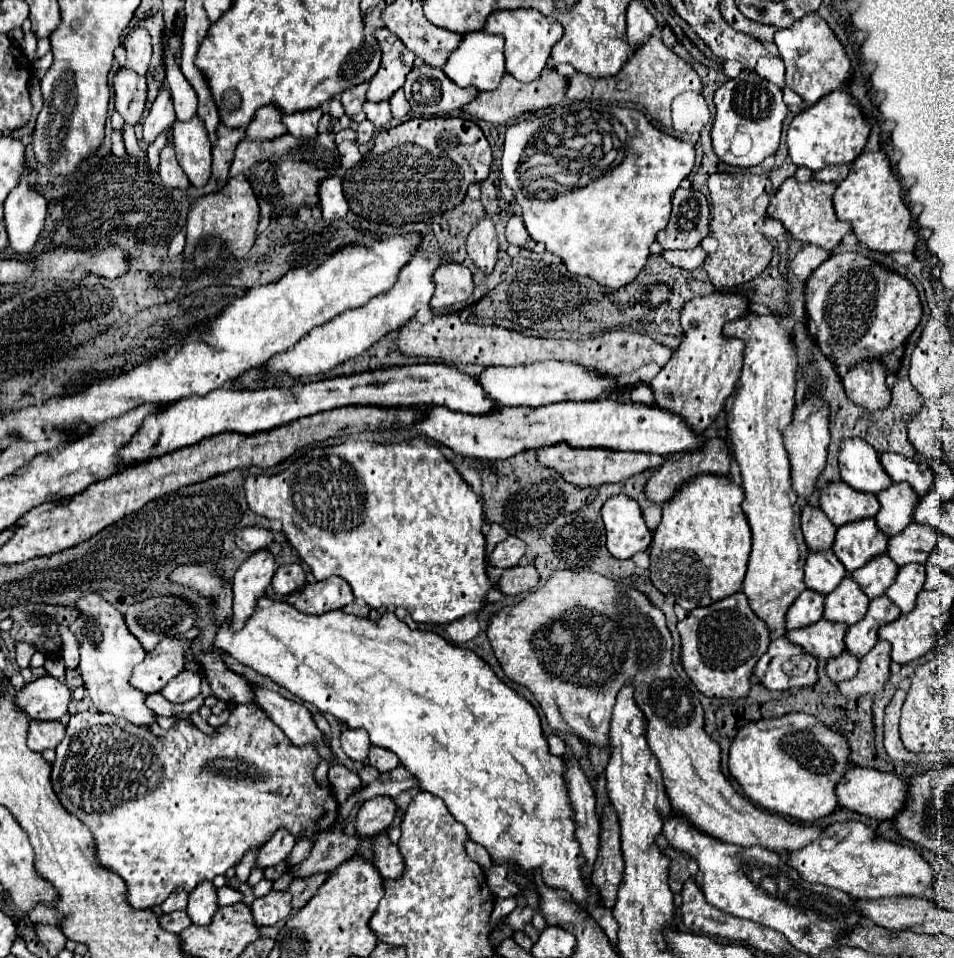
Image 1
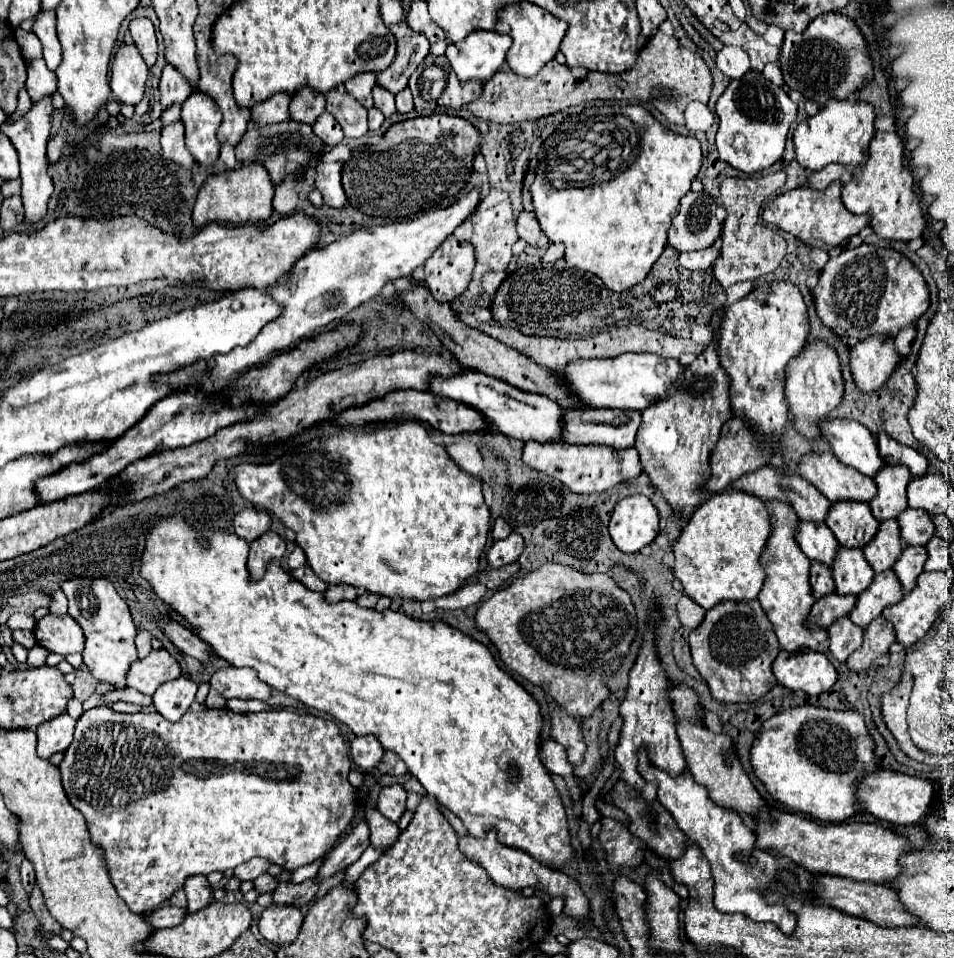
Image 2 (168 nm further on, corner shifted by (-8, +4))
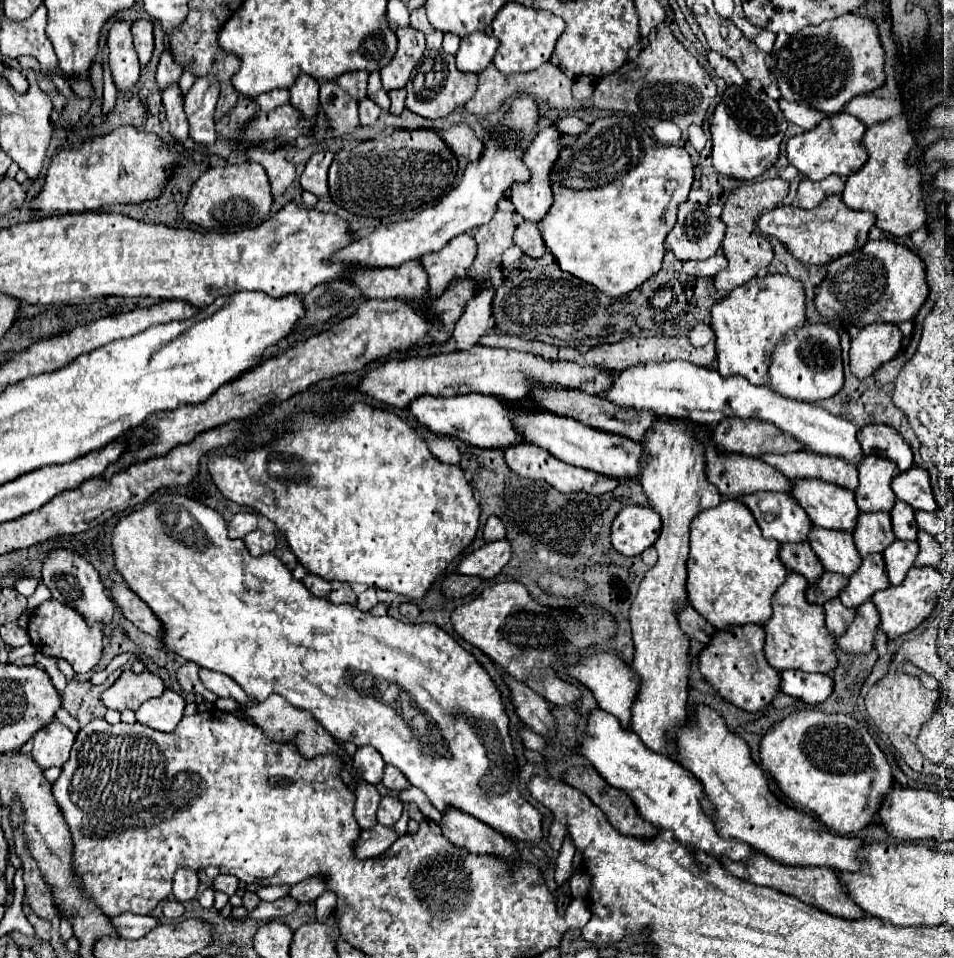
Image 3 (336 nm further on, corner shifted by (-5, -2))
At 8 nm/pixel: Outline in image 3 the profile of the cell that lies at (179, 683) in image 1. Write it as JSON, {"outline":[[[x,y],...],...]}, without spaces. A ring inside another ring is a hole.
{"outline":[[[166,689],[160,697],[148,699],[136,711],[136,721],[140,721],[142,725],[146,725],[150,729],[170,733],[180,723],[182,715],[184,715],[184,705],[186,703],[178,693]]]}

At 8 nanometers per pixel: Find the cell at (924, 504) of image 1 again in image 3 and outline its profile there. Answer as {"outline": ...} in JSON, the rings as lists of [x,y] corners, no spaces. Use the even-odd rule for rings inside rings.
{"outline":[[[910,467],[904,473],[898,473],[892,483],[892,491],[898,499],[906,501],[910,507],[918,511],[936,511],[936,499],[930,487],[930,477],[922,467]]]}

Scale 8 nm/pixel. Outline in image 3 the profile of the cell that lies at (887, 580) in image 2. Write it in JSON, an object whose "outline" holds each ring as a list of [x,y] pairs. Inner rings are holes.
{"outline":[[[866,555],[862,557],[860,571],[848,579],[848,587],[840,591],[840,599],[846,607],[856,609],[864,601],[868,601],[878,589],[890,587],[886,571],[884,571],[884,559],[882,555]]]}

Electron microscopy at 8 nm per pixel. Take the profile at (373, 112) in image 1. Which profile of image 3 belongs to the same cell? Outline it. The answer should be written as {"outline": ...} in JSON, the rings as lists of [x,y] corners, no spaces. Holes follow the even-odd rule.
{"outline":[[[372,71],[368,77],[368,97],[382,109],[390,107],[390,99],[388,93],[384,91],[382,83],[380,83],[380,71]]]}

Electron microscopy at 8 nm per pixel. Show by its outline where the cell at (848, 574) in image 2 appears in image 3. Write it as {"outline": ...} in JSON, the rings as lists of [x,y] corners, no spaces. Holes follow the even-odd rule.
{"outline":[[[814,525],[810,547],[818,555],[826,571],[850,577],[860,567],[860,555],[848,531],[824,531],[824,527]]]}

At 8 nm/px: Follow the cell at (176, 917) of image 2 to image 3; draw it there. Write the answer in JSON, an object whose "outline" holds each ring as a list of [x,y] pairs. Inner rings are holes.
{"outline":[[[124,913],[124,915],[108,917],[108,919],[110,919],[116,935],[122,937],[122,939],[140,939],[158,925],[158,921],[152,915]]]}

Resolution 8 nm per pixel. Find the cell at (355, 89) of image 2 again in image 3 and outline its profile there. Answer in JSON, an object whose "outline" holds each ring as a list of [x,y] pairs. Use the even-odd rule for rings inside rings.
{"outline":[[[350,71],[348,75],[340,75],[340,79],[336,79],[336,83],[342,89],[346,89],[356,101],[360,101],[366,95],[366,79],[368,79],[366,71]]]}

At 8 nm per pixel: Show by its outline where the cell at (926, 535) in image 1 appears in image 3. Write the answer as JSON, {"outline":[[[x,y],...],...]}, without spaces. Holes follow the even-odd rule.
{"outline":[[[896,499],[894,507],[890,511],[890,517],[892,517],[894,535],[898,539],[908,539],[908,541],[916,539],[918,527],[916,527],[916,519],[914,519],[914,509],[908,503]]]}

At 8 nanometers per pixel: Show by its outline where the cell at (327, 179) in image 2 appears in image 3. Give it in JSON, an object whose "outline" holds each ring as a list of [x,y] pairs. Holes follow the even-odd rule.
{"outline":[[[318,151],[314,153],[308,163],[306,163],[306,169],[304,173],[300,175],[300,185],[302,189],[314,193],[316,197],[322,197],[328,193],[328,167],[334,159],[334,153],[332,151]]]}

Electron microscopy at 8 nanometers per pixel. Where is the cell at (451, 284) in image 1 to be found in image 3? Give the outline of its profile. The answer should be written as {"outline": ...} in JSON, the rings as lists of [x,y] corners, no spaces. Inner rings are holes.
{"outline":[[[462,233],[456,239],[448,241],[446,247],[432,255],[424,255],[422,265],[428,273],[428,285],[432,297],[440,297],[452,279],[464,277],[472,267],[476,257],[476,241],[472,235]]]}

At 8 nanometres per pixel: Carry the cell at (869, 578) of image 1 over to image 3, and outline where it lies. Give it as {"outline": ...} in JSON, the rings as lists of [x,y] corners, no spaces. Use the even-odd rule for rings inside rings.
{"outline":[[[876,511],[872,515],[860,513],[854,543],[858,553],[870,555],[870,553],[882,553],[896,537],[892,533],[892,523],[890,523],[890,513],[888,511]]]}

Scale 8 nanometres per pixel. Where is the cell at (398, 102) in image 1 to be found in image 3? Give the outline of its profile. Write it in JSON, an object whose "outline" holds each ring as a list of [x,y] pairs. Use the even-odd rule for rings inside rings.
{"outline":[[[396,89],[396,91],[390,91],[388,97],[390,97],[390,113],[392,113],[392,115],[400,115],[402,109],[404,109],[406,91],[404,91],[404,89]]]}

